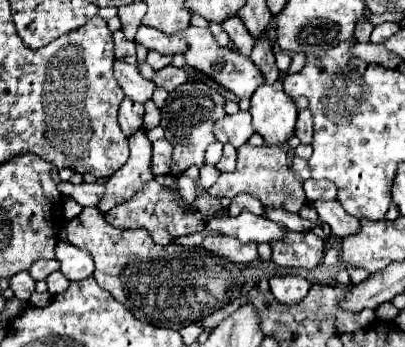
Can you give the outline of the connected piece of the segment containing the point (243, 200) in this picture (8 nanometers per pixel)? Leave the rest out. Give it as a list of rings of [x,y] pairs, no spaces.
[[[243,193],[243,195],[237,195],[237,197],[231,199],[231,205],[227,207],[227,211],[229,211],[229,215],[237,215],[237,213],[243,213],[243,211],[249,211],[253,215],[261,215],[263,207],[259,205],[257,199]]]

